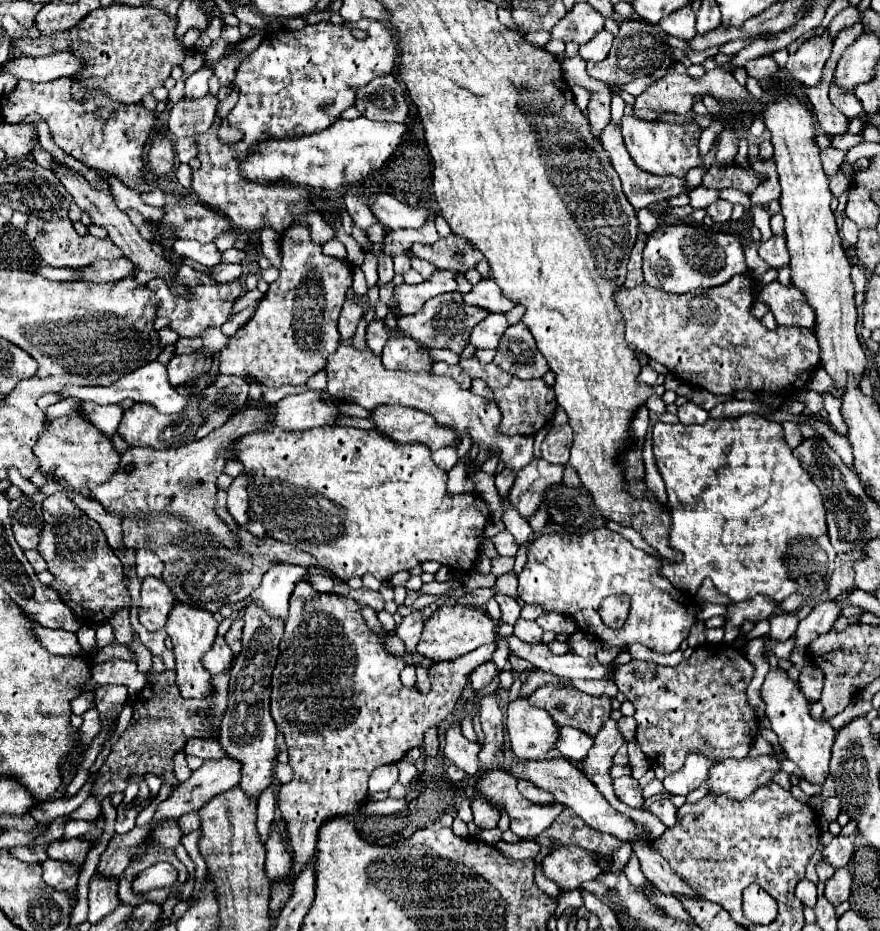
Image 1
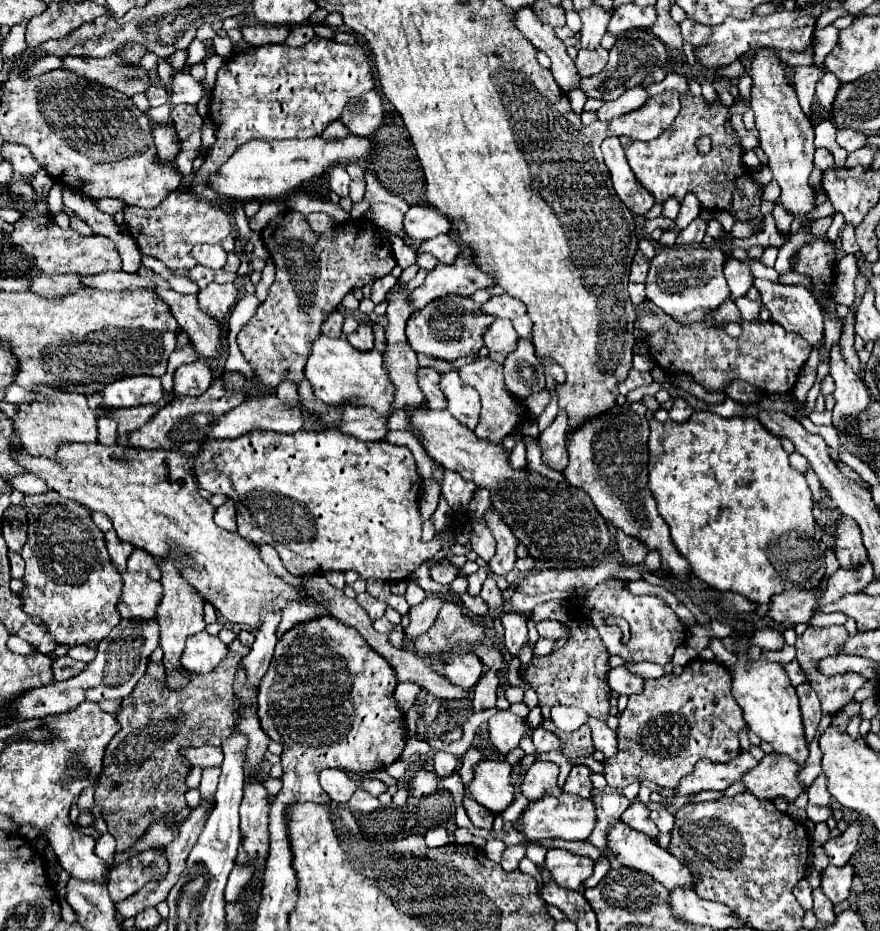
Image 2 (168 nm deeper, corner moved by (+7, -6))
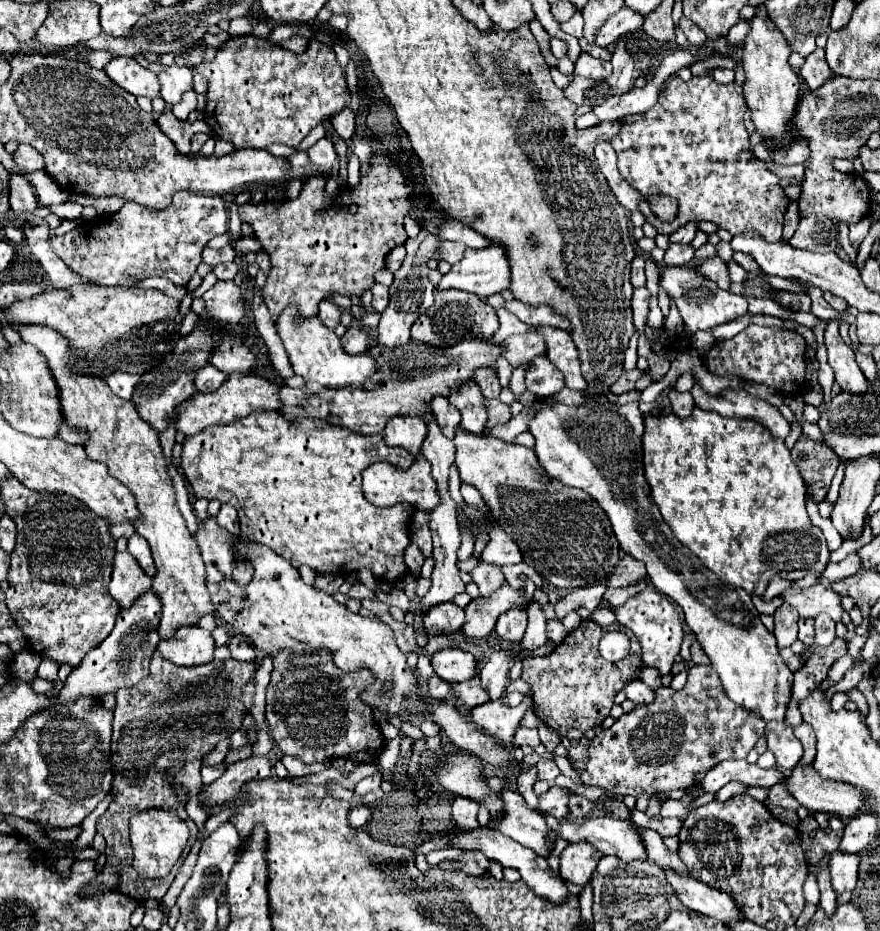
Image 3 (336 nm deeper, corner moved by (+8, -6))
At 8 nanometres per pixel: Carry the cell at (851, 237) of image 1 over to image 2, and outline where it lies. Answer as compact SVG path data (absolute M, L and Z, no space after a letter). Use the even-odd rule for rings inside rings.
M845 225L843 233L841 233L841 245L845 253L859 253L859 247L855 243L855 235L853 235L853 227Z

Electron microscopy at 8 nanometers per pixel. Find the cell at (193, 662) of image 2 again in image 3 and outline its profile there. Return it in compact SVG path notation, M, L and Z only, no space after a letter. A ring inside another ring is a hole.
M188 625L174 633L174 639L162 639L158 643L162 657L176 665L202 665L214 657L214 639L198 625Z

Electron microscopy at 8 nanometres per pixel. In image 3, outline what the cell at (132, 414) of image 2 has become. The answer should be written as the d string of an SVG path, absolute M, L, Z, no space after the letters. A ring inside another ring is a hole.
M20 325L18 333L22 341L32 343L46 357L50 373L58 385L64 423L72 429L88 433L88 441L84 443L88 457L104 463L110 475L122 481L136 499L140 519L134 521L134 529L150 543L158 569L152 577L152 589L162 601L162 619L158 627L160 637L172 637L182 625L196 625L200 617L214 615L214 605L206 589L204 561L198 553L196 541L186 529L182 513L176 507L176 493L168 475L168 463L164 459L158 433L138 417L134 403L122 399L116 401L116 395L110 393L110 387L102 379L90 379L88 375L76 371L76 363L84 353L70 347L66 337L44 325Z

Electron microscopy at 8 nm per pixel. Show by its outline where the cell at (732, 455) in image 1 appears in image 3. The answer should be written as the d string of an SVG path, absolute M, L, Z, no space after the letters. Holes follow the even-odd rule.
M694 407L692 415L686 419L680 419L674 413L668 413L668 415L646 415L644 421L646 421L646 429L642 435L642 439L644 439L642 441L642 463L644 463L644 471L646 471L646 481L652 491L652 499L658 505L662 517L670 525L676 539L682 545L686 545L696 557L700 557L702 563L710 571L714 571L722 581L726 581L734 587L742 587L748 593L758 593L758 595L762 595L766 591L766 585L772 575L780 575L784 579L796 581L796 579L802 579L806 573L824 571L824 567L830 559L830 551L826 547L826 539L824 539L822 531L812 525L812 521L806 513L806 483L802 481L802 475L798 473L798 467L794 465L784 441L770 437L770 433L766 433L766 427L760 421L750 421L750 419L742 419L742 417L722 417L718 413L702 411L698 407Z

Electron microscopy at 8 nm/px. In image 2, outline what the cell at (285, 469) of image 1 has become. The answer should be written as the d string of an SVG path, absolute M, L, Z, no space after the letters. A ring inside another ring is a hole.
M325 429L325 431L297 431L297 433L263 433L263 431L253 431L245 433L243 437L237 439L223 439L223 441L207 441L203 443L197 459L193 459L193 469L197 475L197 481L203 489L211 493L223 493L235 501L237 507L237 531L241 537L253 541L253 543L269 543L277 549L283 565L287 567L289 573L293 575L303 575L303 573L327 573L327 571L355 571L363 579L377 577L383 581L399 581L407 579L415 569L419 569L423 563L431 561L437 551L455 541L455 531L449 527L447 531L441 531L431 539L429 543L421 541L421 511L419 502L423 490L423 481L417 473L417 466L411 451L407 447L391 445L387 441L357 441L353 437L345 437L335 429Z

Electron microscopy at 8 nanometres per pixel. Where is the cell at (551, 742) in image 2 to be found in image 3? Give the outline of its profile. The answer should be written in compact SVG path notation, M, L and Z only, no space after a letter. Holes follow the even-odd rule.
M518 725L518 733L514 733L514 747L520 747L520 745L530 745L530 747L540 745L540 739L534 727L530 729L530 727Z

